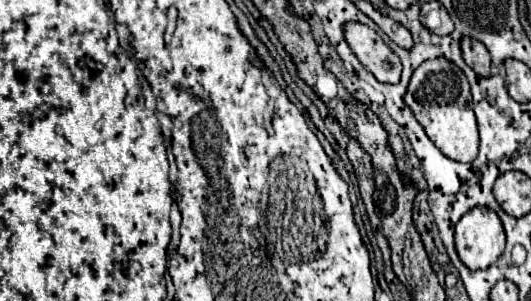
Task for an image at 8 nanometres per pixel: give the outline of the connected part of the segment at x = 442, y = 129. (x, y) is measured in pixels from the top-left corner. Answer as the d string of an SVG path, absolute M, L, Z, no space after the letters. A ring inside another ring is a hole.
M446 58L422 62L412 74L408 92L404 96L416 120L422 124L428 138L440 152L456 162L472 162L478 154L478 126L472 110L472 94L466 74Z

